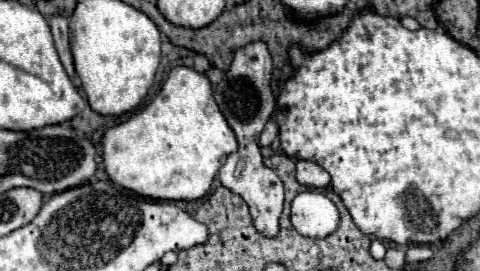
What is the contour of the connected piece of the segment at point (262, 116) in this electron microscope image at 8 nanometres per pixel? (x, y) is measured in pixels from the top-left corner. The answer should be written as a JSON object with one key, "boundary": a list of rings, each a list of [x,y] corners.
{"boundary":[[[260,40],[250,42],[244,48],[236,50],[234,60],[226,72],[226,78],[218,82],[214,88],[214,100],[220,112],[224,114],[228,126],[234,130],[238,138],[238,152],[228,156],[226,164],[218,172],[218,178],[222,186],[242,196],[244,202],[250,206],[250,214],[256,230],[260,230],[266,236],[276,236],[278,220],[284,206],[284,188],[278,174],[272,168],[264,166],[262,152],[258,146],[258,136],[264,130],[276,106],[274,94],[270,88],[270,78],[272,78],[272,58],[266,42],[260,42]]]}

